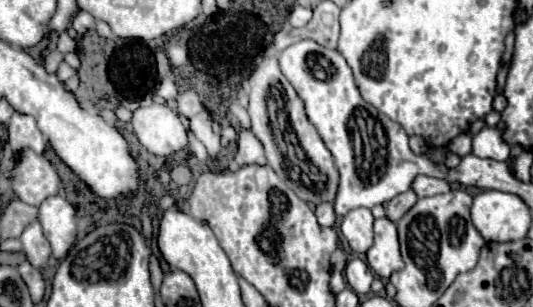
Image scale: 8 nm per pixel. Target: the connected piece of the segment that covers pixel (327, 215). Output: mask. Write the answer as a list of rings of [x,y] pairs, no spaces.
[[[322,203],[316,207],[316,219],[322,227],[334,227],[336,223],[336,215],[334,215],[334,209],[330,203]]]

